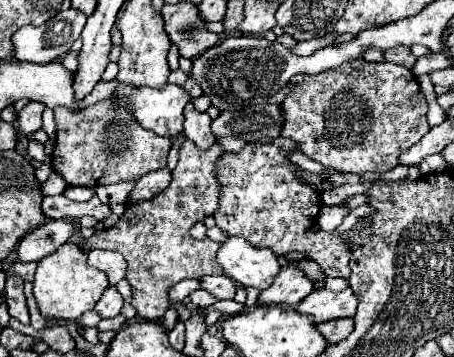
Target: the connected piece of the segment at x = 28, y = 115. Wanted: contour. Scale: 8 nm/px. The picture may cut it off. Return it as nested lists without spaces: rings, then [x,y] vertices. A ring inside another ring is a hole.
[[[28,102],[22,108],[22,112],[18,114],[18,132],[28,136],[28,134],[40,130],[40,126],[42,126],[42,112],[44,112],[44,104]]]

